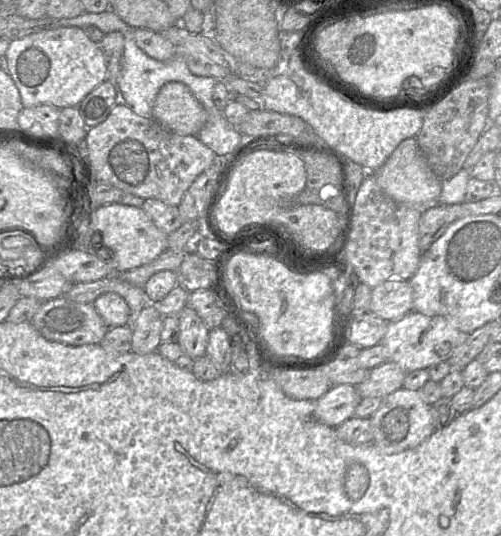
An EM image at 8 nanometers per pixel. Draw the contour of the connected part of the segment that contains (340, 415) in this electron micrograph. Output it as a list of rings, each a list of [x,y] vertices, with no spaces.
[[[332,385],[323,396],[316,400],[315,415],[323,424],[335,428],[353,417],[361,400],[355,385]]]

